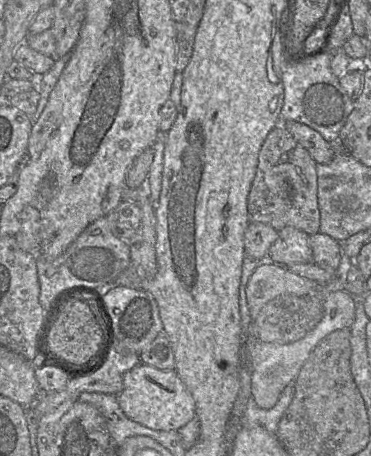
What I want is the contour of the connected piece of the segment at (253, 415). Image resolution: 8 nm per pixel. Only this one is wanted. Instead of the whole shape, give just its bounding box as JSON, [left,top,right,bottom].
[243,383,294,434]

